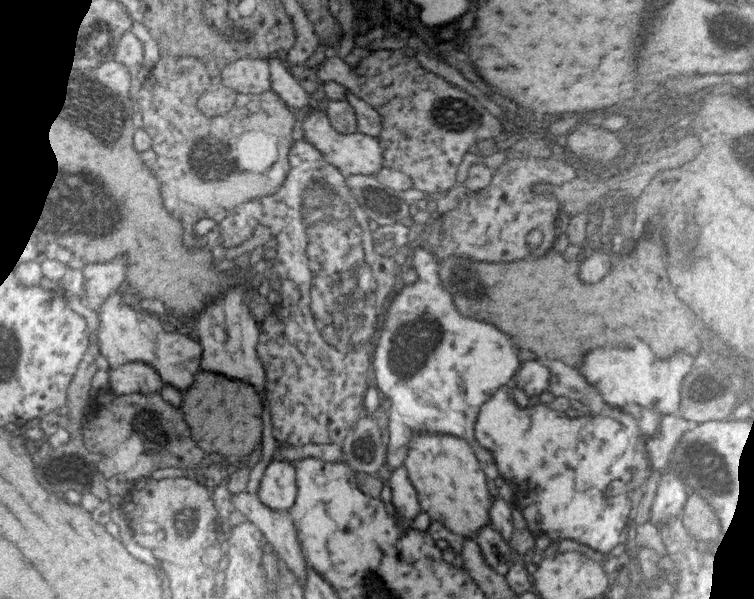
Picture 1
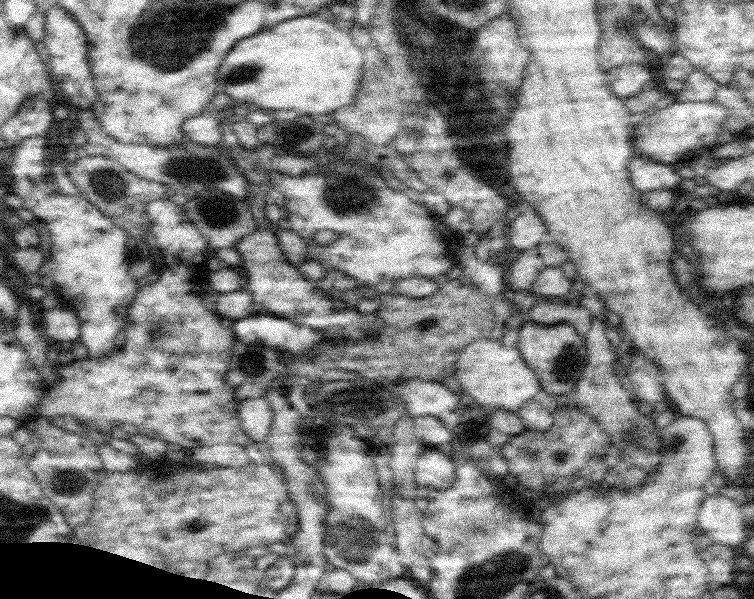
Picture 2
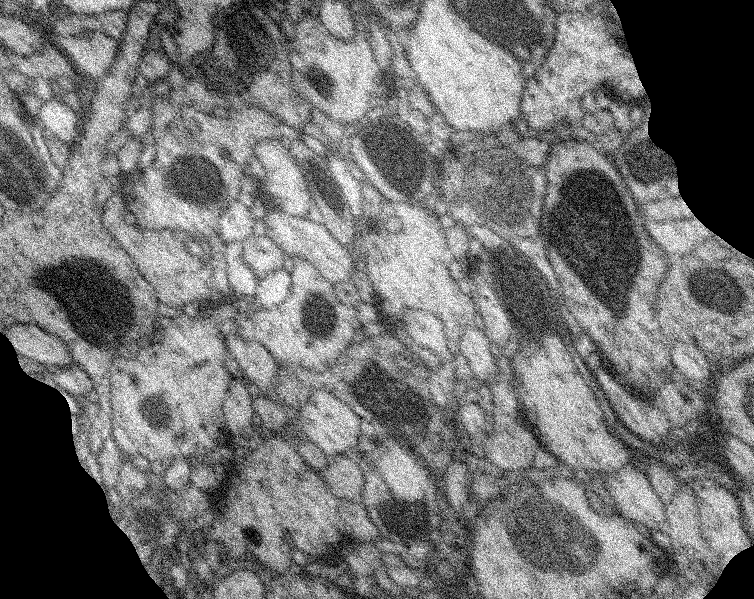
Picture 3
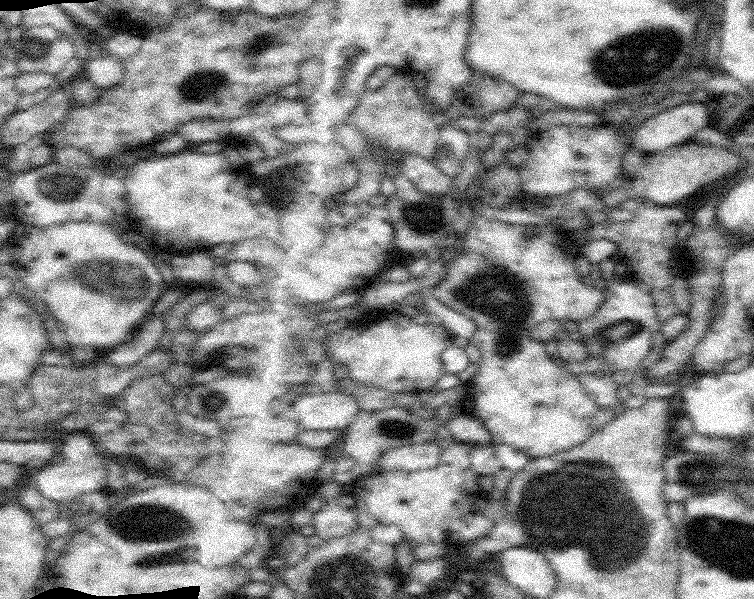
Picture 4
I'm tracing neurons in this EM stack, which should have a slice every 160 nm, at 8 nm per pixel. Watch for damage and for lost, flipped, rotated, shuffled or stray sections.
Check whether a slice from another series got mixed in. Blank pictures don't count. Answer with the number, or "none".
1

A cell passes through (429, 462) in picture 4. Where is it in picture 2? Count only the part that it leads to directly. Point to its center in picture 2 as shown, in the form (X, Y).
(436, 471)

